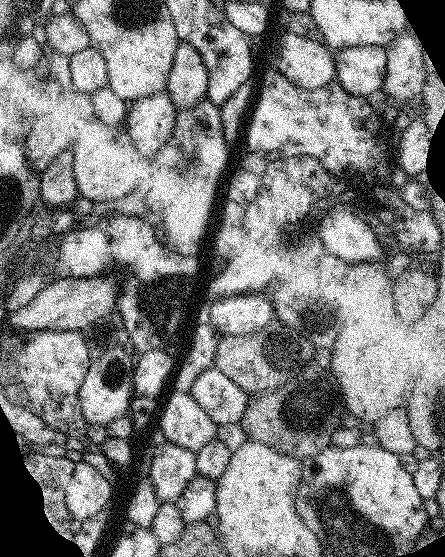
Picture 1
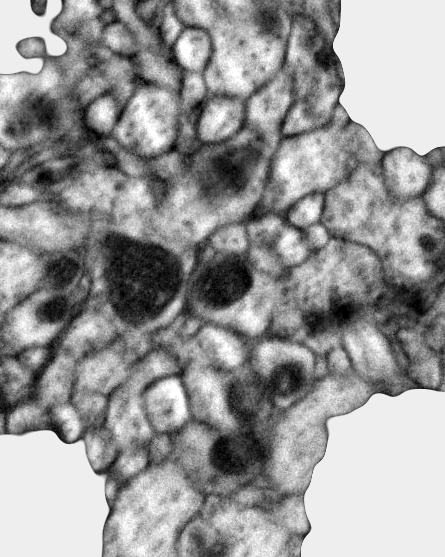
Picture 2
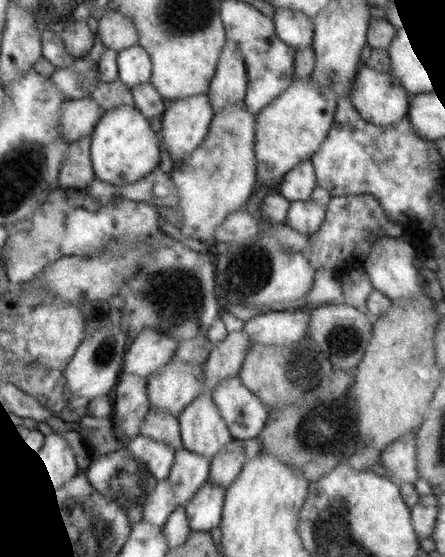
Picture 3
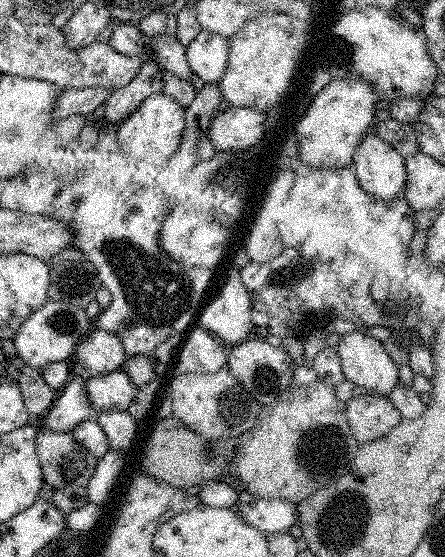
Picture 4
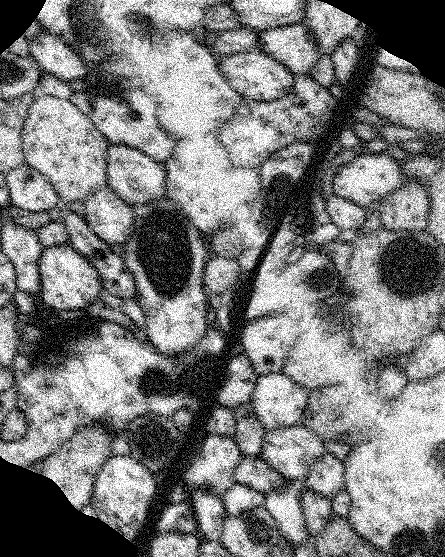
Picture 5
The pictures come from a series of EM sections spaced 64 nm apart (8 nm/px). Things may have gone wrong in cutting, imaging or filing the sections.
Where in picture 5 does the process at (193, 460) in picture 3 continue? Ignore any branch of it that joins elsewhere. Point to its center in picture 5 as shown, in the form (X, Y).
(284, 505)

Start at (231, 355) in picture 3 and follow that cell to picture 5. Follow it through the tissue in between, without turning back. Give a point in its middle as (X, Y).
(250, 433)

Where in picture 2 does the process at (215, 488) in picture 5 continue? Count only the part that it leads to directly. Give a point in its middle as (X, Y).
(103, 371)

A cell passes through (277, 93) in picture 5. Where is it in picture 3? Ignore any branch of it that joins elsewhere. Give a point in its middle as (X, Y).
(378, 95)

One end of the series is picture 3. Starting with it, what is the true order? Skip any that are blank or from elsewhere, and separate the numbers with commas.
3, 1, 2, 4, 5

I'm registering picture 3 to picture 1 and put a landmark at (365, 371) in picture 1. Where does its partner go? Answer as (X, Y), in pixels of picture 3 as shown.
(378, 400)

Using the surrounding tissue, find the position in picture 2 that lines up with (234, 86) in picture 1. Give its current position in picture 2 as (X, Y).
(308, 124)

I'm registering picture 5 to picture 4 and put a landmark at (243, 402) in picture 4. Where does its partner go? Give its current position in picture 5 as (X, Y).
(323, 308)

